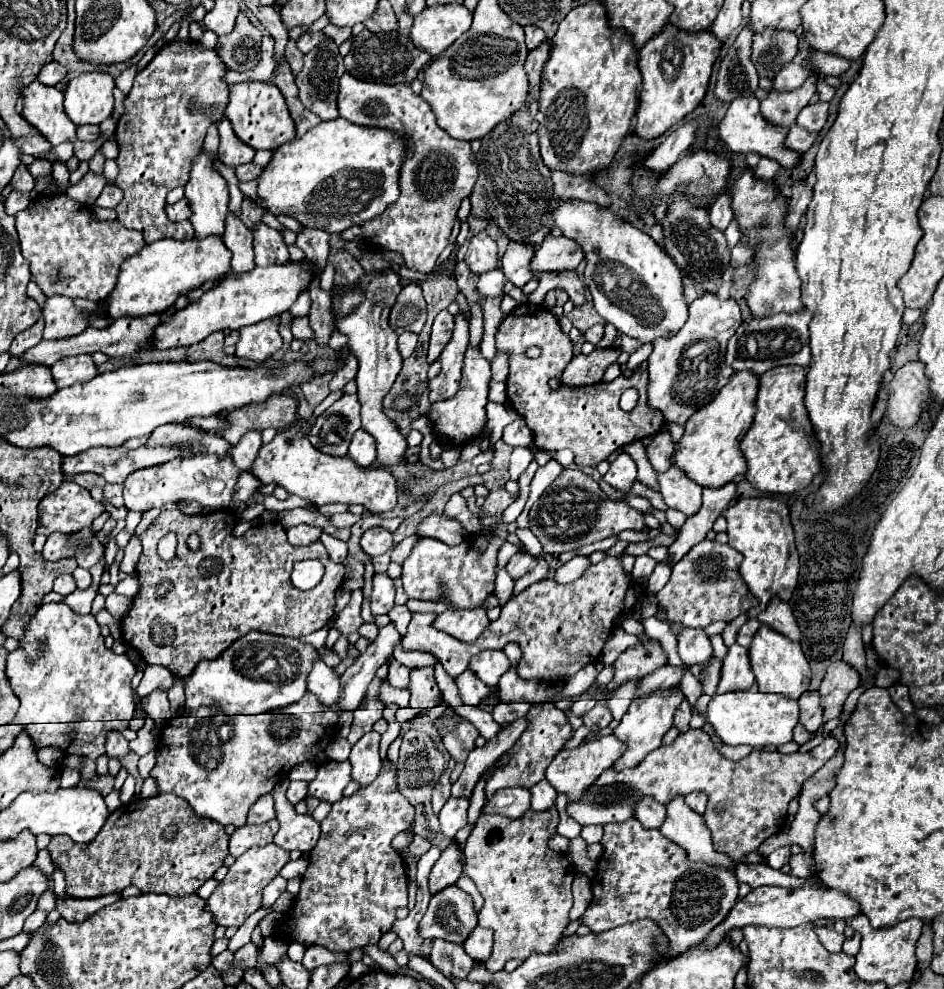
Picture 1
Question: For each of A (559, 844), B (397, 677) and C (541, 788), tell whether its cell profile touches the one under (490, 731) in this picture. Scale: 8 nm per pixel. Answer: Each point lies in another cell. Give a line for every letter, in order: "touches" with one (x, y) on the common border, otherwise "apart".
A: apart
B: apart
C: apart

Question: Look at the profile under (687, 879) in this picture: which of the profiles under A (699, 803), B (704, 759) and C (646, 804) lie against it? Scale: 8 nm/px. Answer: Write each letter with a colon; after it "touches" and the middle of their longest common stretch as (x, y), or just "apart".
A: apart
B: touches (618, 822)
C: touches (643, 825)

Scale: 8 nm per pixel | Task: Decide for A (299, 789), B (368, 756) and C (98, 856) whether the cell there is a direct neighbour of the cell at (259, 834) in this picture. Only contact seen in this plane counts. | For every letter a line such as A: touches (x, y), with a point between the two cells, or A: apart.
A: apart
B: apart
C: touches (228, 844)

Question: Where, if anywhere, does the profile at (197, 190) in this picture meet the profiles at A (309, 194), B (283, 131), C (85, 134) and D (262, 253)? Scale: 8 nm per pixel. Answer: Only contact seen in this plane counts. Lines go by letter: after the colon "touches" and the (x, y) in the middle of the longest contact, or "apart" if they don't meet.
A: apart
B: apart
C: apart
D: apart

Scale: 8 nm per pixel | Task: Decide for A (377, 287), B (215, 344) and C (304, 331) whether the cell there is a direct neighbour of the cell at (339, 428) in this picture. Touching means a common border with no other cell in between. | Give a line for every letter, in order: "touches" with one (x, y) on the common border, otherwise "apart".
A: touches (360, 410)
B: apart
C: apart

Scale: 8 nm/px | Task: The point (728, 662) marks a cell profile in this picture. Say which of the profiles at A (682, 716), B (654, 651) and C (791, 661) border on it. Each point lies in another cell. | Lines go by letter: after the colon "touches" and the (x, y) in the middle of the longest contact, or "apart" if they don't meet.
A: apart
B: apart
C: touches (750, 666)

